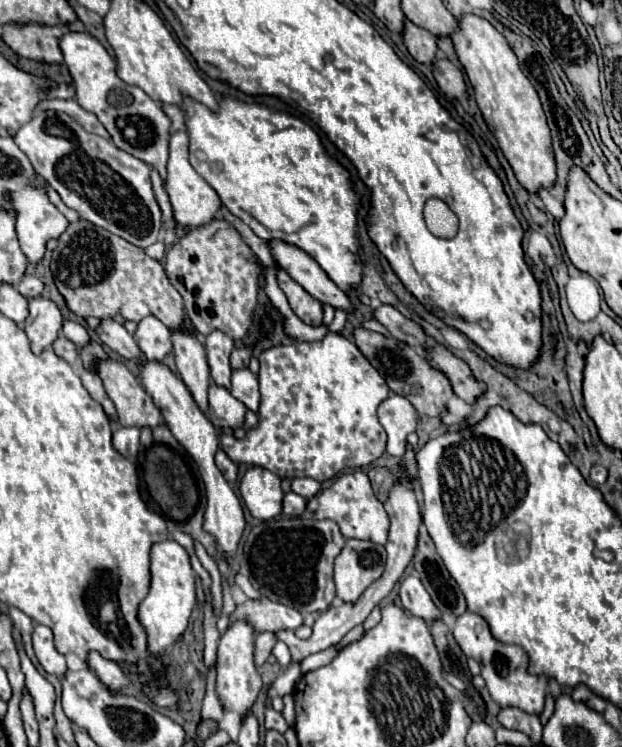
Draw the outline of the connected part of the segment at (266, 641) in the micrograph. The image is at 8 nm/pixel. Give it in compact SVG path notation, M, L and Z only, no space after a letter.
M263 632L255 638L255 664L261 666L267 662L267 658L271 656L271 650L277 642L277 636L273 632Z

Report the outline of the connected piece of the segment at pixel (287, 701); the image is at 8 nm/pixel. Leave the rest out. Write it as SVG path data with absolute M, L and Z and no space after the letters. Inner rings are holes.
M289 694L289 696L283 697L284 709L283 716L287 721L288 725L293 726L295 724L295 702L293 696Z

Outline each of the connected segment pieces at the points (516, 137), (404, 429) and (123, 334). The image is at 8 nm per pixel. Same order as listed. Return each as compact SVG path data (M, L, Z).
M463 14L457 20L457 26L459 28L449 38L455 46L459 62L465 68L469 84L473 86L477 106L489 130L495 134L499 148L509 160L517 180L529 192L553 186L557 174L547 118L543 114L539 96L527 76L521 72L509 42L493 28L491 22L475 14Z
M389 394L377 410L379 422L385 428L389 440L387 440L387 452L391 456L403 456L407 450L407 436L415 432L419 416L411 402L403 396Z
M101 318L101 324L95 328L95 334L99 336L99 340L105 346L109 346L113 352L117 352L129 360L139 360L143 356L139 346L135 344L133 336L113 318Z

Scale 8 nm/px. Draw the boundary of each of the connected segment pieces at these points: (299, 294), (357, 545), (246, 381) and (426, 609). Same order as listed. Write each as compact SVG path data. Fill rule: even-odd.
M285 270L277 272L277 280L281 290L285 292L291 310L309 326L321 326L323 318L323 306L319 300L315 300L311 294L307 294Z
M347 540L333 564L335 592L343 602L355 602L385 568L387 552L369 540Z
M249 368L233 370L231 394L237 400L241 400L249 410L257 412L257 408L259 408L259 384L257 384L257 376Z
M407 576L401 582L399 596L401 596L403 608L407 612L423 618L425 622L433 622L433 620L441 618L441 612L435 608L431 596L427 594L427 590L423 588L423 584L421 584L421 580L417 576Z

